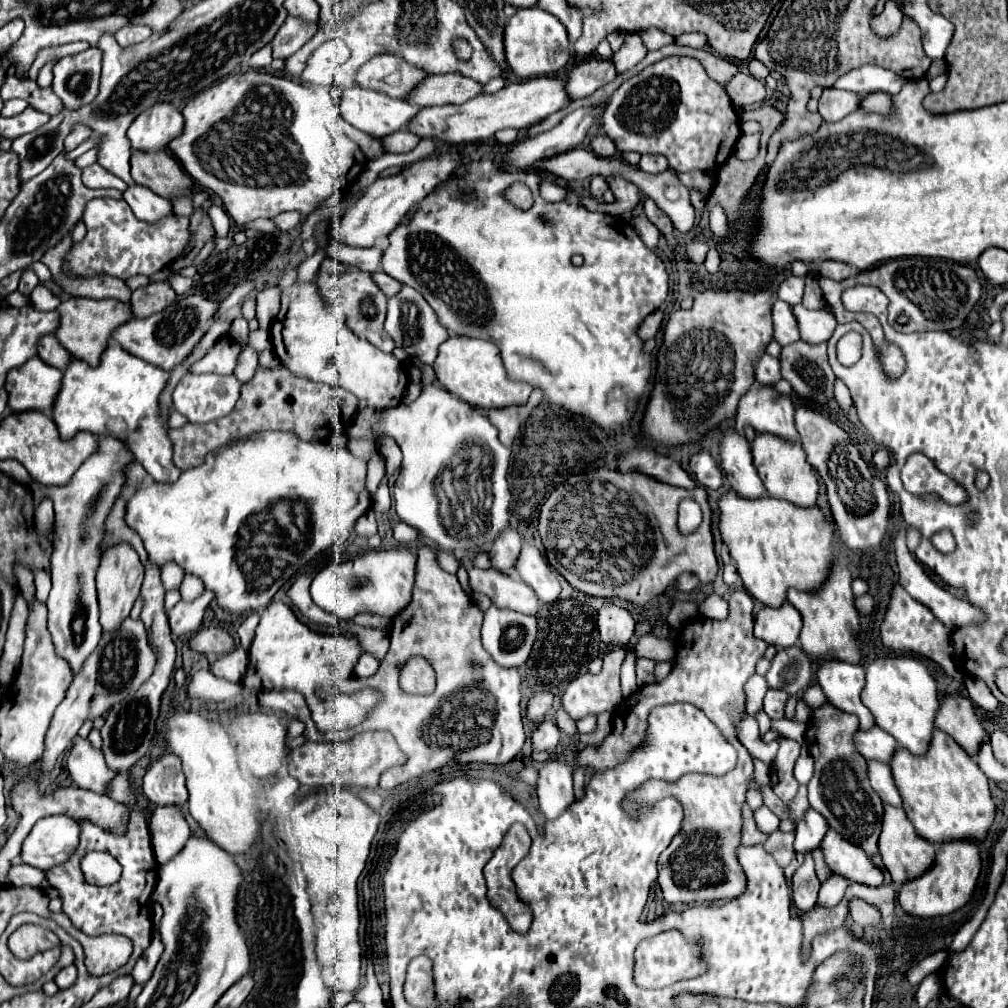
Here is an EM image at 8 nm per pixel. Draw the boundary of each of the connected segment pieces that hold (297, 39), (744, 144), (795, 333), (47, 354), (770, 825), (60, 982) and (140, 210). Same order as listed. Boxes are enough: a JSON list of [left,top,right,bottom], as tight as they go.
[[271,17,317,59],[733,133,759,159],[773,299,799,347],[39,335,71,369],[755,805,779,835],[53,965,77,989],[123,185,173,223]]

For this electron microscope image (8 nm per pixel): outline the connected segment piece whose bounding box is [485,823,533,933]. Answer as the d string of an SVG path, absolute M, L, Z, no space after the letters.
M515 823L515 825L511 825L511 831L505 833L503 843L499 845L499 849L495 851L491 861L485 865L485 881L487 881L487 899L491 901L491 905L495 905L495 909L503 911L507 923L513 930L526 933L532 923L532 911L529 905L521 901L515 893L515 883L511 879L511 871L528 854L530 846L520 847L519 845L531 845L531 837L523 825Z

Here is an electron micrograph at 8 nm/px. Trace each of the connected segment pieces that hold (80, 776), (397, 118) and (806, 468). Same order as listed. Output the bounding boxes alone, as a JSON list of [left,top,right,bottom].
[[67,737,115,795],[341,87,419,137],[751,435,819,507]]

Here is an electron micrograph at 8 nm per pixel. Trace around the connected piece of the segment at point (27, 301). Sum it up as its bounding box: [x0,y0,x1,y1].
[6,290,32,308]

